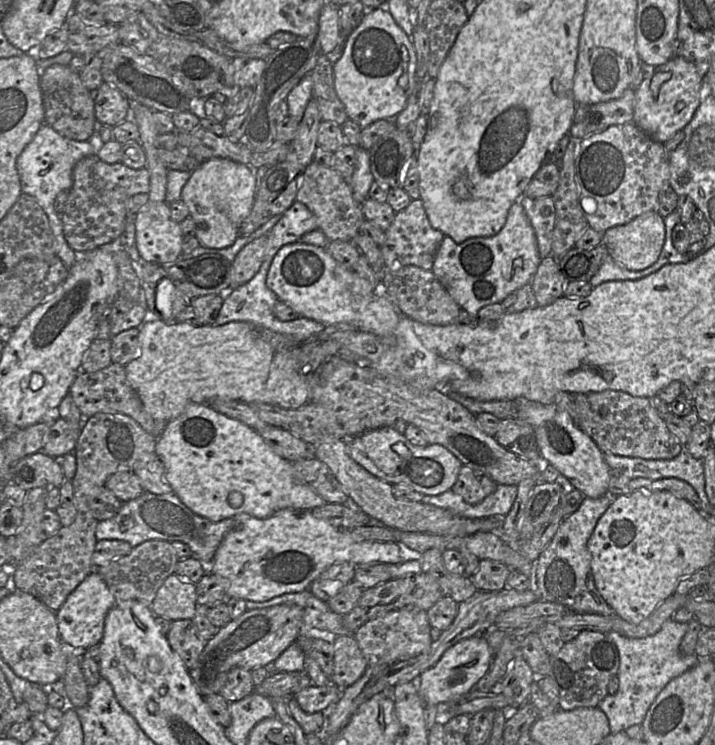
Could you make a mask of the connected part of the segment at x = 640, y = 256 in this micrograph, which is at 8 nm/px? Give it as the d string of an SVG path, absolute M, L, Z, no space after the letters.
M651 210L626 224L617 225L604 231L601 244L607 248L611 259L621 267L627 270L640 271L650 267L657 261L663 249L665 235L664 218L656 210Z

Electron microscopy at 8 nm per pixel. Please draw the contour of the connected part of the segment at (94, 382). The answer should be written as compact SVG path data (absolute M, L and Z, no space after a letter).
M111 363L97 372L79 372L69 389L69 394L84 418L97 413L121 413L134 419L147 433L158 438L168 422L154 419L144 408L136 391L130 386L125 367Z

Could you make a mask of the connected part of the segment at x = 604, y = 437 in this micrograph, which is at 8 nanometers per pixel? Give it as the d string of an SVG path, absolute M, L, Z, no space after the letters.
M616 390L573 394L577 409L577 426L588 435L604 454L642 459L673 459L682 445L669 431L649 398L635 397Z

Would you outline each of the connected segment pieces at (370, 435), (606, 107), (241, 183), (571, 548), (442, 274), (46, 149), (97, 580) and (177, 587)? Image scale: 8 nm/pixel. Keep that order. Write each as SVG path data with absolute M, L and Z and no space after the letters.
M393 427L370 430L346 441L349 456L369 473L391 485L405 484L422 495L439 495L451 491L463 466L443 446L415 446Z
M627 88L616 99L596 104L576 104L569 135L581 140L611 125L633 121L634 99L635 90Z
M210 158L192 171L183 187L181 199L189 209L189 217L196 224L195 237L200 246L227 248L240 235L241 224L249 215L256 194L256 175L249 165L227 158Z
M605 494L599 498L584 497L580 507L572 515L565 517L549 545L532 562L529 589L536 593L538 601L559 603L580 614L616 614L595 586L591 572L591 553L587 547L599 519L616 497L613 494Z
M518 198L509 208L501 230L490 237L472 237L456 243L444 235L431 271L453 300L471 316L489 304L501 303L510 293L531 284L541 262L534 230Z
M43 124L16 160L22 193L34 197L46 213L56 240L56 256L61 256L61 216L54 208L57 195L73 185L73 169L86 156L97 154L95 142L75 141L60 135L51 126Z
M97 571L90 573L56 611L61 641L71 651L85 651L100 644L104 635L106 615L115 604L115 598L101 575Z
M172 574L158 589L151 604L155 616L170 621L191 619L197 607L196 586L194 583Z

